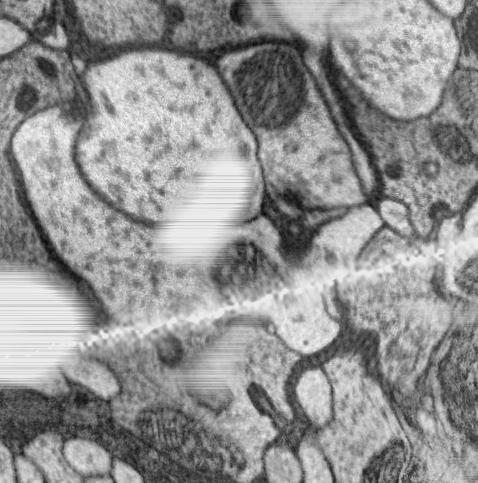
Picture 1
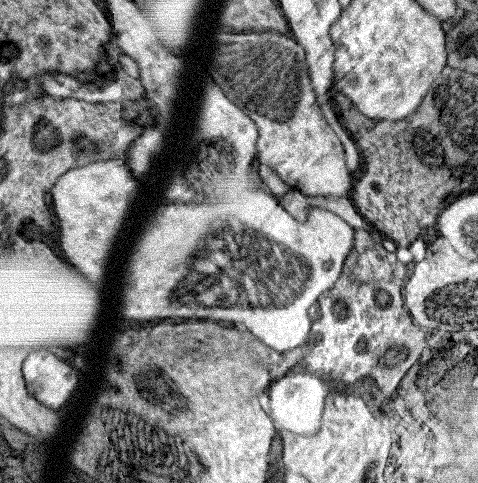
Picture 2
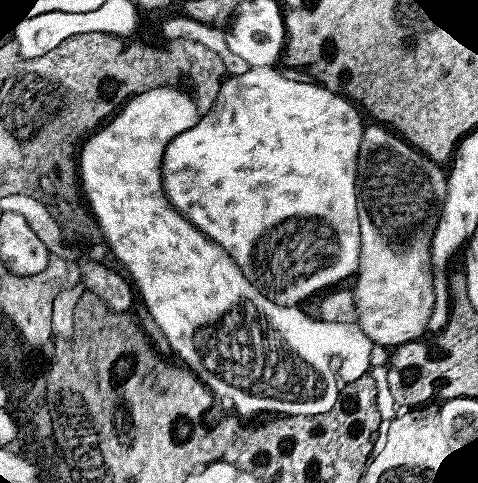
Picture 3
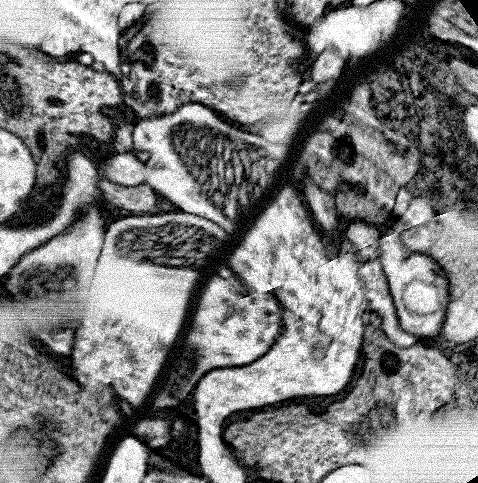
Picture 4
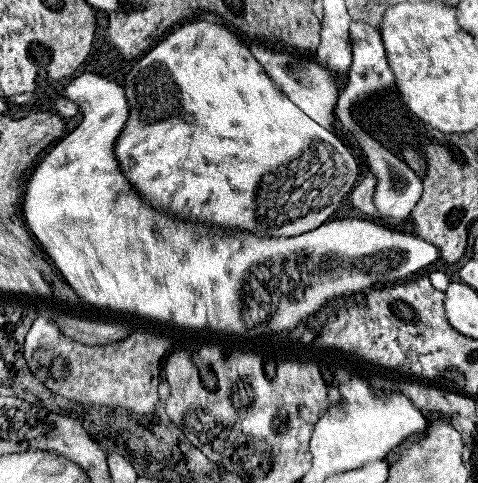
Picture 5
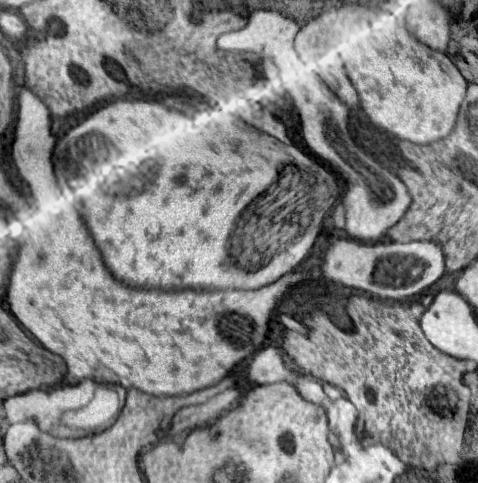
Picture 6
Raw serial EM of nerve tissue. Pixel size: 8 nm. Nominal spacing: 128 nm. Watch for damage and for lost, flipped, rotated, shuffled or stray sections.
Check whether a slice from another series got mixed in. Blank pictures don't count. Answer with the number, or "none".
none

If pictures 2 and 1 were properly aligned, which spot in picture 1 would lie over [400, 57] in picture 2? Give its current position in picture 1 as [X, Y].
[413, 60]

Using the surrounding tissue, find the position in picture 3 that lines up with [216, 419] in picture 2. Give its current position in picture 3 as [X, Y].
[147, 464]

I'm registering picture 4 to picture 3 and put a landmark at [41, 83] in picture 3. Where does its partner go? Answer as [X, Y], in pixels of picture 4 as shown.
[336, 444]

